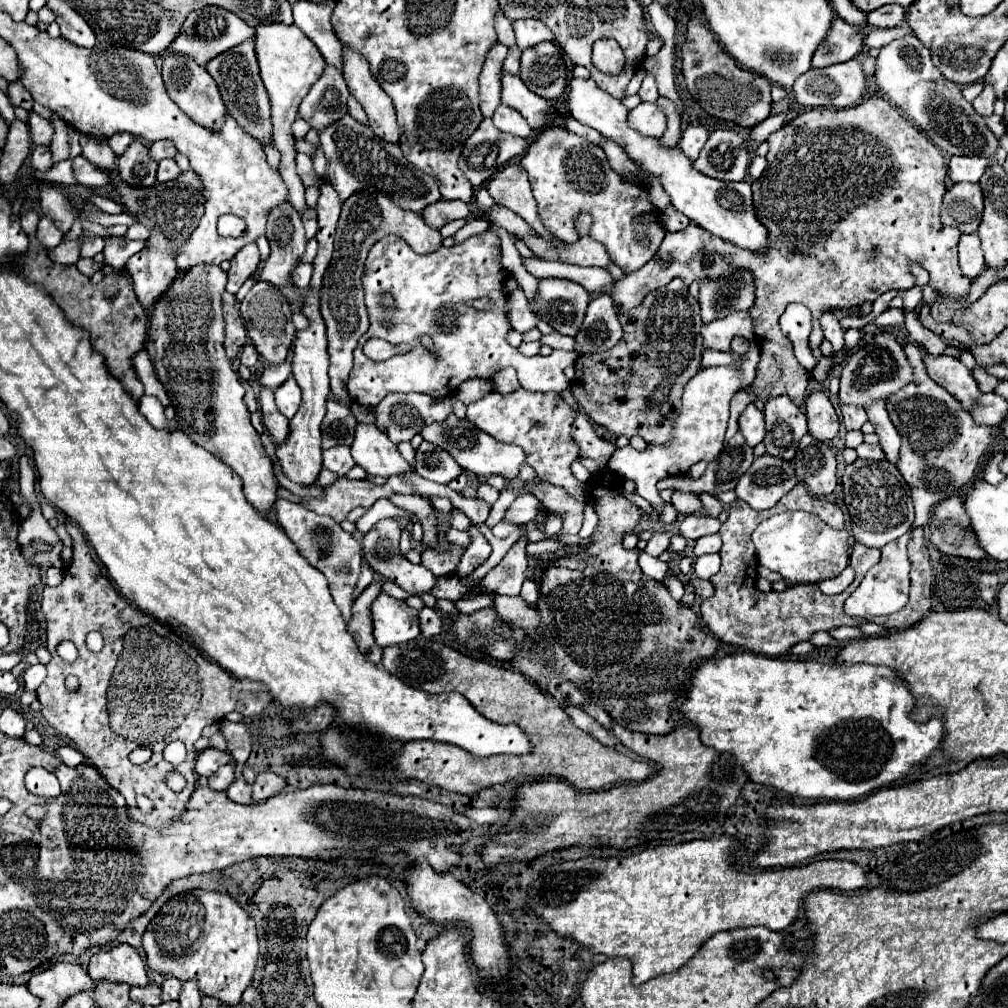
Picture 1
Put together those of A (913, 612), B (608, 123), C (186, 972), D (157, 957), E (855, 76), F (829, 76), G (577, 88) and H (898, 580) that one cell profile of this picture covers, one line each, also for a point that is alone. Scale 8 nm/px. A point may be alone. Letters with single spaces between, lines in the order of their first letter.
A
B G
C D
E F
H

